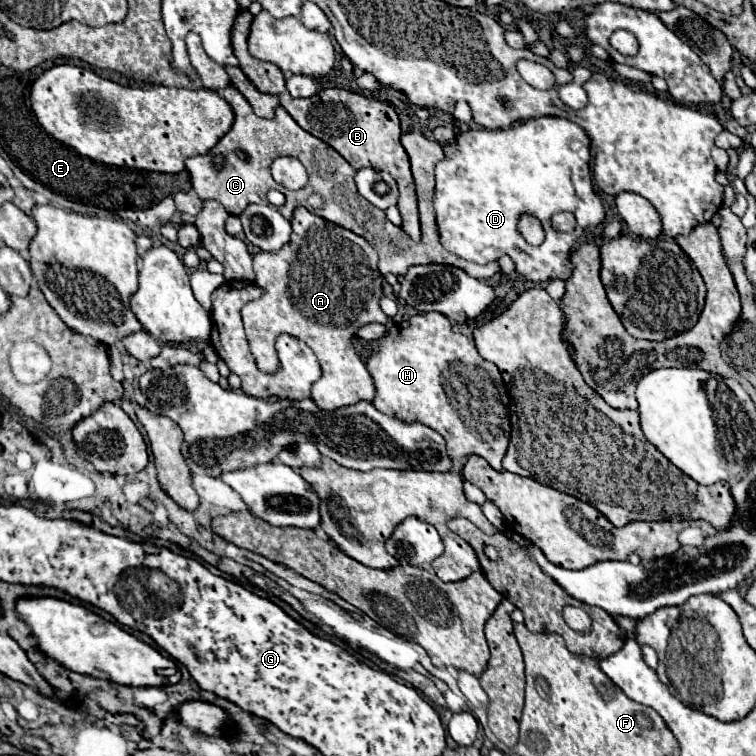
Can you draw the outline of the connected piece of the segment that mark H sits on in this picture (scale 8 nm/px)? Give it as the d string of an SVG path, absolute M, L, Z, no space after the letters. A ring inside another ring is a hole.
M418 313L402 323L394 323L390 331L384 335L380 343L380 351L370 355L366 361L366 367L374 379L376 385L376 397L374 407L390 417L398 417L404 423L424 423L430 429L438 431L446 439L448 455L452 459L468 457L468 455L480 455L484 457L496 471L502 469L502 459L508 451L510 443L510 395L502 381L500 369L492 363L480 357L474 339L466 337L462 333L452 331L452 323L442 313Z

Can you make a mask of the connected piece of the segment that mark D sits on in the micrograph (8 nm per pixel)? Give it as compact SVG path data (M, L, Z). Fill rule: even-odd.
M536 117L528 119L510 129L476 129L460 133L456 145L444 147L444 159L436 165L436 193L434 193L434 211L436 225L440 233L440 243L446 251L474 261L488 263L498 259L500 255L510 255L516 263L516 271L530 281L546 281L546 279L562 279L566 281L572 273L570 263L570 245L576 243L584 233L595 232L598 225L604 224L604 207L599 195L596 195L588 165L592 159L592 141L588 133L562 117ZM558 211L570 211L576 217L576 228L571 233L558 233L551 228L551 217ZM528 213L540 219L546 239L542 245L530 245L520 229L516 229L520 215Z

